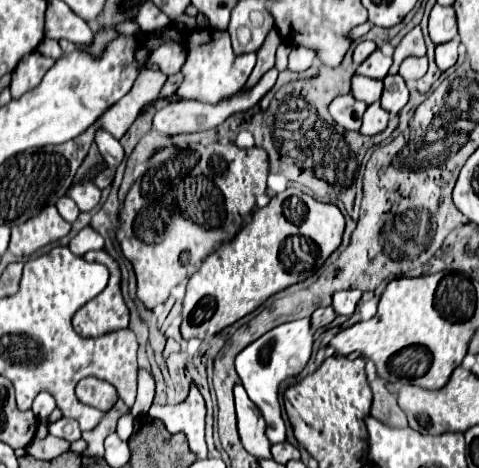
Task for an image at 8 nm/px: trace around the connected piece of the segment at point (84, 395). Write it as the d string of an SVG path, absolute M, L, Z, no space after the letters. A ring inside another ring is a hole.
M87 377L82 379L76 386L75 393L77 398L85 403L92 404L92 407L100 411L112 409L112 405L118 401L118 393L108 381L96 379L96 377Z

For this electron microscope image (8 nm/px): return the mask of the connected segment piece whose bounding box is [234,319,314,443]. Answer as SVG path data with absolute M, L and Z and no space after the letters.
M296 319L290 323L282 323L274 329L270 329L268 333L264 333L262 337L258 337L254 343L250 343L246 349L242 349L236 355L236 373L248 393L248 397L258 405L260 413L266 419L266 437L270 439L270 443L280 443L286 439L286 425L280 413L280 403L276 399L278 393L278 385L288 379L298 375L304 365L308 363L310 355L312 355L312 329L310 329L310 319Z

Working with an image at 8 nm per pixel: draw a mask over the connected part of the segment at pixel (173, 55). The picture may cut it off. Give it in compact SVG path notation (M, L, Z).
M162 43L154 53L152 53L152 61L160 67L162 73L172 75L178 73L186 61L187 49L178 43Z

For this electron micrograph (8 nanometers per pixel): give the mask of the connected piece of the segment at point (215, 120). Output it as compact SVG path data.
M272 67L268 69L260 81L252 87L252 89L240 89L238 93L234 93L232 97L228 99L222 99L220 103L216 105L210 105L210 103L198 103L198 101L176 101L176 103L168 103L164 109L160 109L156 115L154 115L154 129L164 133L164 135L176 135L176 133L194 133L194 131L206 131L206 129L214 129L218 127L220 123L224 123L232 113L238 113L238 111L248 111L250 107L254 107L276 83L276 77L278 77L278 69Z

